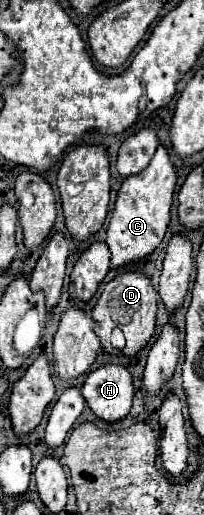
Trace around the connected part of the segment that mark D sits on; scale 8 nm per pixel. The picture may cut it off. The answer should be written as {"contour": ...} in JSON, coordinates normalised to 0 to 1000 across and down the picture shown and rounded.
{"contour":[[[681,526],[603,530],[574,542],[554,542],[544,550],[515,553],[515,561],[505,561],[505,569],[475,584],[475,596],[446,604],[446,616],[466,623],[456,643],[495,658],[505,682],[544,685],[544,670],[534,670],[544,643],[583,631],[583,619],[623,619],[613,623],[623,631],[593,631],[593,643],[623,658],[603,689],[613,693],[662,693],[730,666],[730,658],[760,647],[760,608],[770,608],[770,569],[760,569],[740,546],[730,546],[730,538],[711,530],[681,530]]]}

